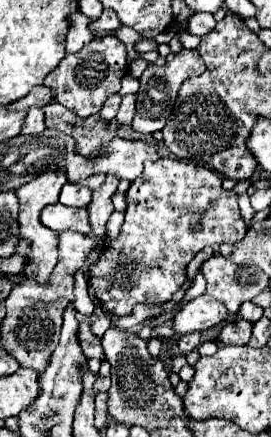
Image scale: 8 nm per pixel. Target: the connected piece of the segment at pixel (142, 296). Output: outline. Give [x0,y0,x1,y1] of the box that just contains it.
[87,159,247,317]

